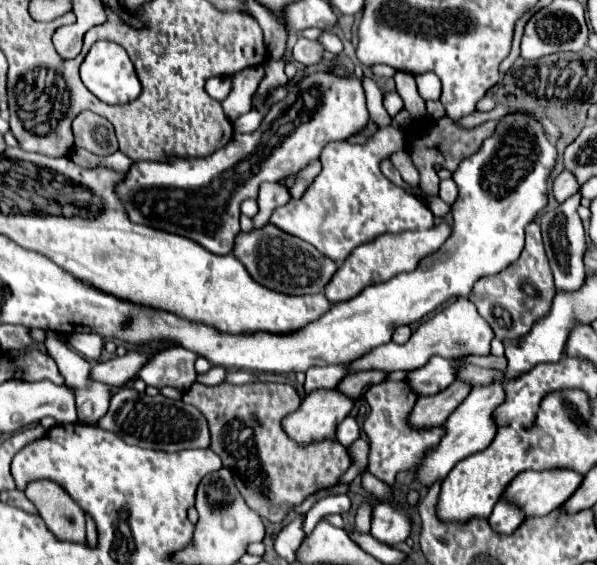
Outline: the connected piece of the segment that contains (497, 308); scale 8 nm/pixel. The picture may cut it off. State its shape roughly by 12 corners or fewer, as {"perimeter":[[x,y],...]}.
{"perimeter":[[539,224],[521,256],[477,280],[469,300],[497,338],[549,312],[555,284]]}

